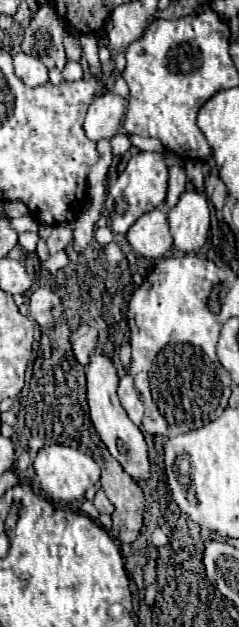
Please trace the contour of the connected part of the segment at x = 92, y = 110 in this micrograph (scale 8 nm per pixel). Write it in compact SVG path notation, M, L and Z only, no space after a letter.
M106 92L100 98L96 98L90 104L88 114L84 118L86 136L96 142L102 138L112 138L122 126L124 104L126 104L126 100L112 92Z

